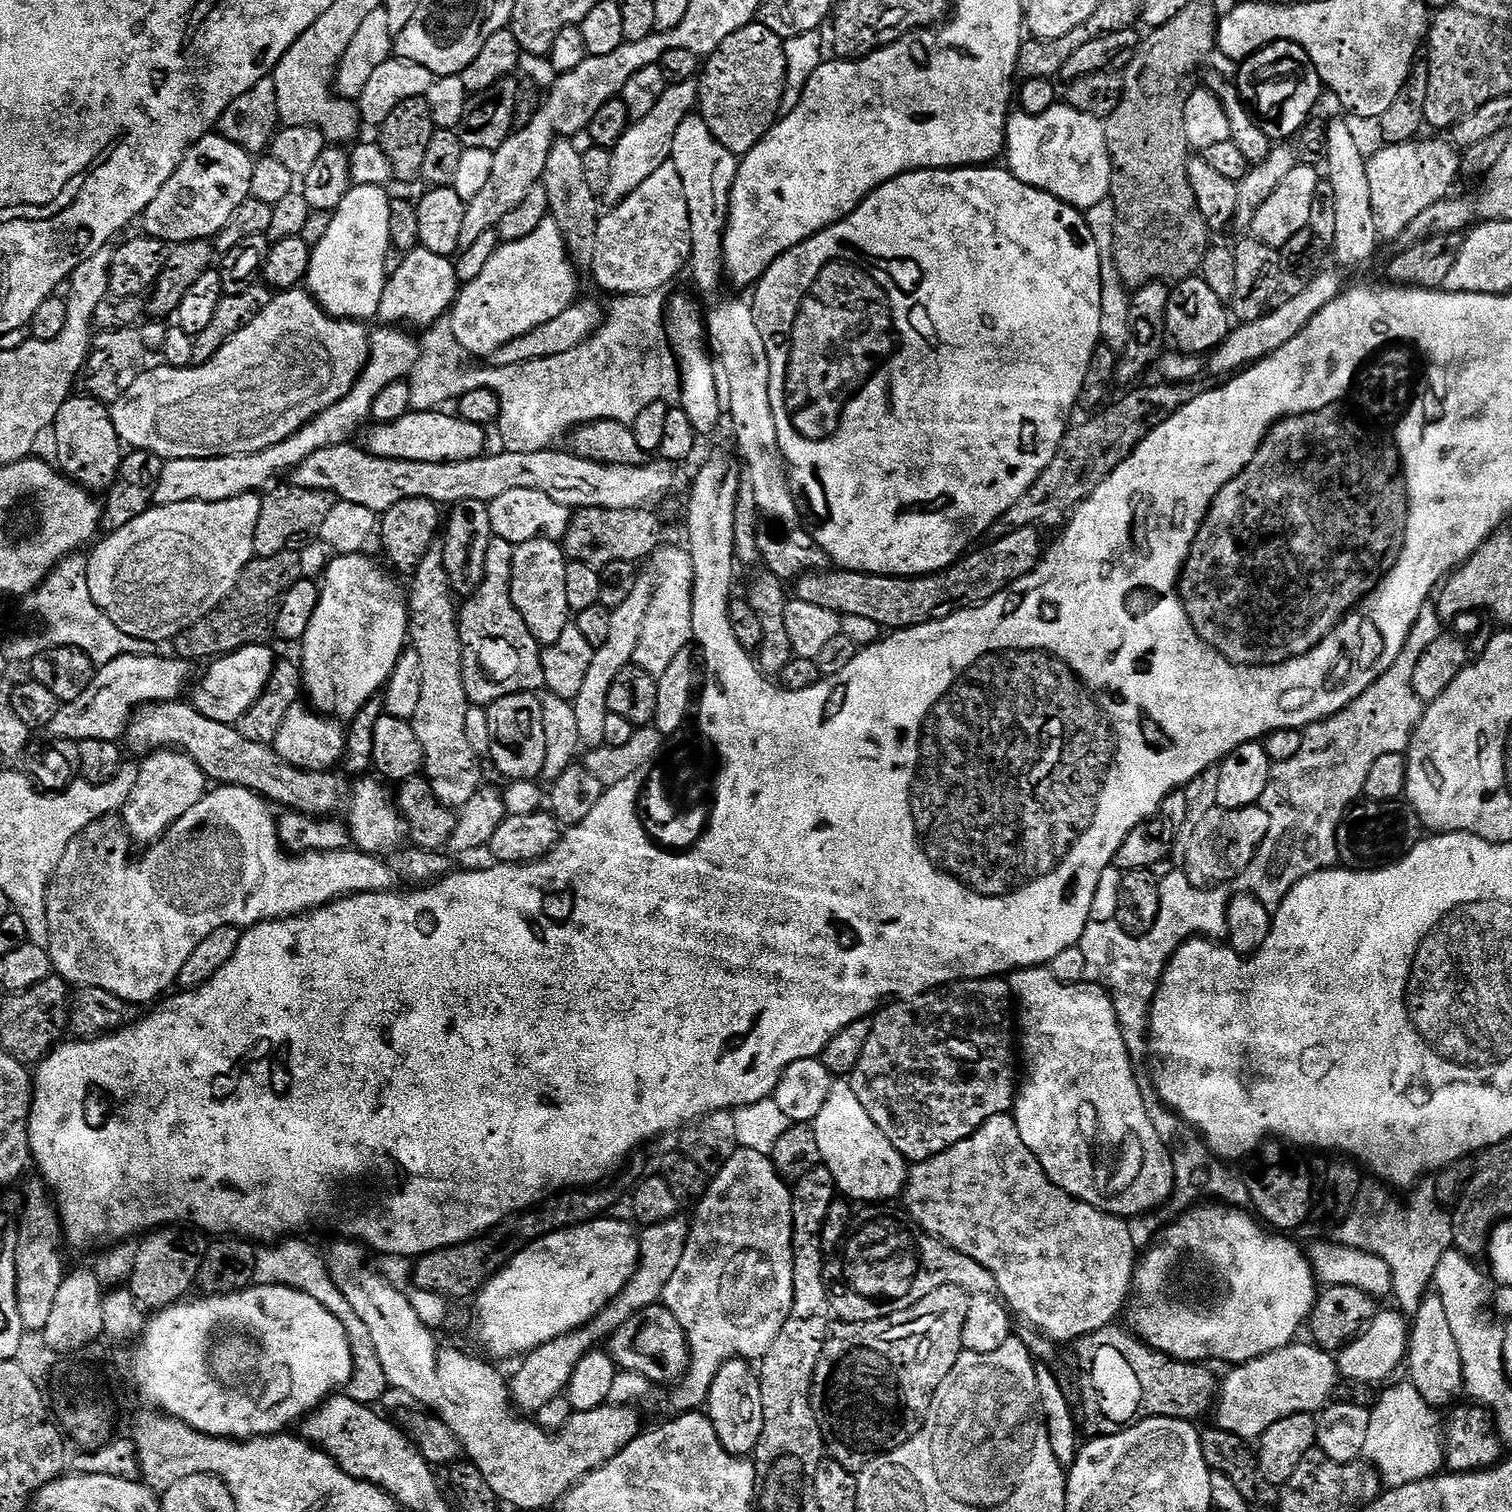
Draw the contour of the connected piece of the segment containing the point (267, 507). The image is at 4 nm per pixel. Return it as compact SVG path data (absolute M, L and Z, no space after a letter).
M287 487L263 493L262 510L258 514L258 526L254 530L254 553L257 557L273 556L303 545L305 541L319 533L322 522L326 522L326 514L334 510L337 499L330 492L313 488Z

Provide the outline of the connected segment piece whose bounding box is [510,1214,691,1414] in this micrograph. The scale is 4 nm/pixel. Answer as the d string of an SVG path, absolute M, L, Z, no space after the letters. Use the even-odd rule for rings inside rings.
M677 1214L666 1222L645 1225L640 1237L640 1258L630 1282L621 1290L597 1316L589 1320L583 1328L575 1328L566 1336L559 1336L533 1352L527 1353L519 1361L520 1369L510 1376L510 1399L524 1414L535 1414L551 1399L561 1395L572 1380L572 1374L584 1357L593 1351L595 1344L603 1345L634 1314L646 1310L647 1305L657 1304L663 1297L666 1283L678 1268L679 1259L688 1241L691 1223L687 1217ZM524 1411L524 1412L523 1412ZM529 1412L529 1413L528 1413Z

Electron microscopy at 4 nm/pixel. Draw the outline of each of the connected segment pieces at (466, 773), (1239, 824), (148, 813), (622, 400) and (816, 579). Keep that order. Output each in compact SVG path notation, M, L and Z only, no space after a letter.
M429 551L416 571L411 573L412 593L407 593L408 602L408 640L416 649L418 662L422 662L422 695L418 701L418 710L412 715L414 734L418 734L424 755L423 775L430 782L438 802L446 807L459 810L474 798L474 794L482 786L480 780L480 764L478 754L470 750L470 742L466 739L466 710L469 708L468 695L464 686L464 659L460 650L460 626L458 623L458 604L453 599L454 593L448 586L448 575L442 562L442 551Z
M1262 806L1251 808L1209 807L1196 824L1188 849L1184 852L1182 871L1193 886L1207 890L1213 886L1227 885L1227 880L1239 877L1250 866L1256 848L1262 846L1270 830L1270 818Z
M183 750L151 752L139 761L138 767L138 782L134 782L134 794L130 794L122 810L122 823L137 845L151 846L169 826L182 818L182 814L186 814L186 810L190 810L190 806L198 806L205 792L209 791L210 781Z
M658 291L630 294L629 296L616 296L615 299L613 299L613 304L610 305L609 308L606 308L606 311L603 313L598 327L591 335L584 339L581 344L574 346L570 350L566 350L564 354L554 354L550 358L538 358L537 360L522 362L514 366L496 364L495 366L491 366L492 368L471 368L470 365L464 364L466 353L458 342L458 338L454 338L454 326L452 325L451 319L449 319L447 315L439 316L430 327L423 329L422 335L418 340L420 352L417 353L412 370L406 377L410 390L410 409L413 412L440 410L459 400L462 394L470 394L470 390L478 390L479 388L494 390L494 394L498 394L498 402L500 403L498 429L500 428L500 440L504 443L501 445L503 451L513 452L514 454L530 454L531 452L542 452L551 449L553 446L559 445L556 443L558 443L559 440L561 443L572 429L578 427L580 424L589 424L595 420L613 420L614 422L622 422L623 424L631 426L634 422L634 418L638 418L638 414L642 414L642 410L646 410L646 406L650 406L650 402L664 400L666 396L664 392L675 393L680 386L680 369L676 362L675 351L670 343L669 329L666 327L666 296L664 300L664 295L665 293L663 291Z
M1029 526L995 537L991 541L993 544L985 548L977 547L961 556L952 567L943 568L941 572L931 572L929 576L883 576L843 570L803 572L794 581L794 596L821 610L834 610L834 614L842 618L870 618L870 622L878 622L884 630L938 622L967 608L977 608L979 604L984 604L1014 582L1031 574L1040 565L1040 558L1046 551L1046 540L1040 537L1040 530L1039 527Z

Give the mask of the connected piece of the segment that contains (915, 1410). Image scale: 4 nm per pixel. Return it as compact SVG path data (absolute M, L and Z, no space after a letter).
M942 1286L914 1302L914 1306L886 1318L857 1324L833 1323L812 1383L812 1408L831 1459L859 1470L873 1456L893 1452L920 1433L938 1386L942 1386L946 1374L954 1370L954 1362L958 1362L960 1353L965 1351L962 1326L966 1326L969 1299L969 1294L958 1286Z

